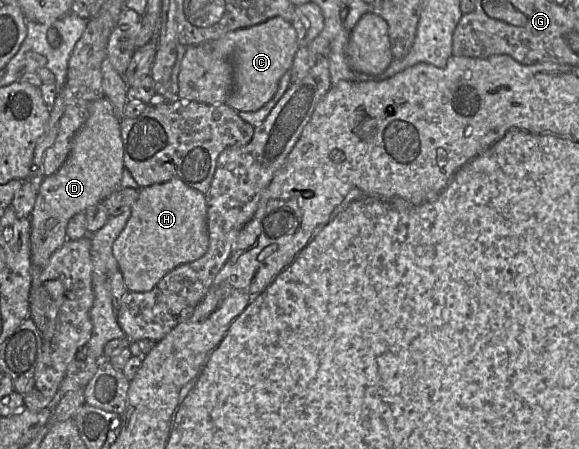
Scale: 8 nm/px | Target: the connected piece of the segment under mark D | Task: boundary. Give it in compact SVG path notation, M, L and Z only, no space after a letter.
M106 96L91 102L88 111L89 116L75 135L65 163L41 183L30 215L31 263L41 269L48 265L53 253L66 242L66 228L70 219L102 202L121 187L124 148L120 118L115 115L112 103Z

